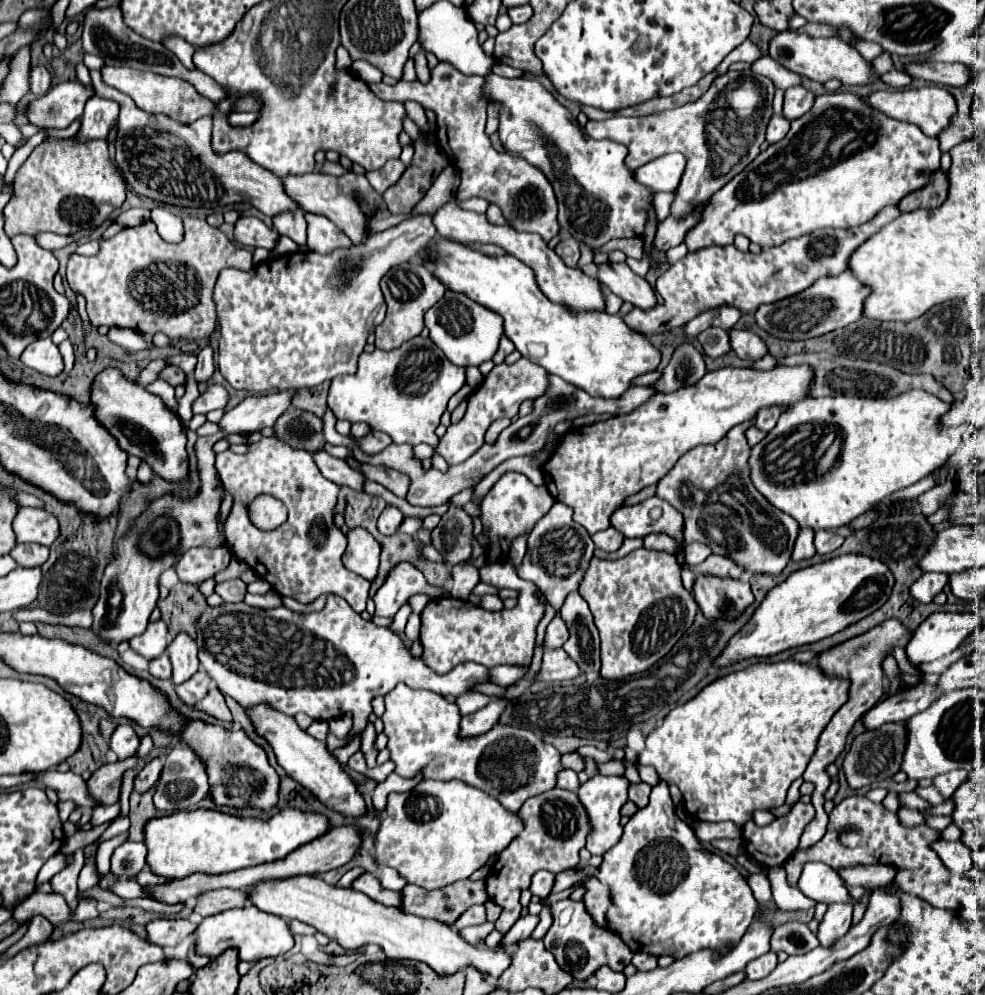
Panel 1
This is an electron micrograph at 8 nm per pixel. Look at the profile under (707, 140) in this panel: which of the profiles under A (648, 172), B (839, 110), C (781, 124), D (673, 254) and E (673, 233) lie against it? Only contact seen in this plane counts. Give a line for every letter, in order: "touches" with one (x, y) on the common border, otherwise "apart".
A: touches (663, 154)
B: touches (733, 176)
C: touches (766, 126)
D: apart
E: touches (688, 213)

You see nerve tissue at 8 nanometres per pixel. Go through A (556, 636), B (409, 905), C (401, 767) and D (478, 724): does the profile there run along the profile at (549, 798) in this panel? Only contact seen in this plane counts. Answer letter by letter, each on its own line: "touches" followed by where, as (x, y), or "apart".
A: apart
B: touches (486, 890)
C: touches (534, 796)
D: apart

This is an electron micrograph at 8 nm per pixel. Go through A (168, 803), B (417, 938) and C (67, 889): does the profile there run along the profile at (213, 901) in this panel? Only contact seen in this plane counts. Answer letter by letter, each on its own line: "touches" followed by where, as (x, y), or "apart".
A: apart
B: touches (248, 899)
C: apart

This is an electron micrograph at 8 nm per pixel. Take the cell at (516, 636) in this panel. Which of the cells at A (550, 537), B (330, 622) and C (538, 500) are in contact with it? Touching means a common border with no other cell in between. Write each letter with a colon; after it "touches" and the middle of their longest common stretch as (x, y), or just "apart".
A: touches (528, 581)
B: touches (453, 668)
C: touches (497, 562)

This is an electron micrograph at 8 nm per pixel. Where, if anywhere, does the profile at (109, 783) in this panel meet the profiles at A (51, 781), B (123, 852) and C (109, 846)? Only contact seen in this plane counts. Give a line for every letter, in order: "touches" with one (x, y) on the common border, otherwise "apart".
A: touches (90, 794)
B: apart
C: apart

